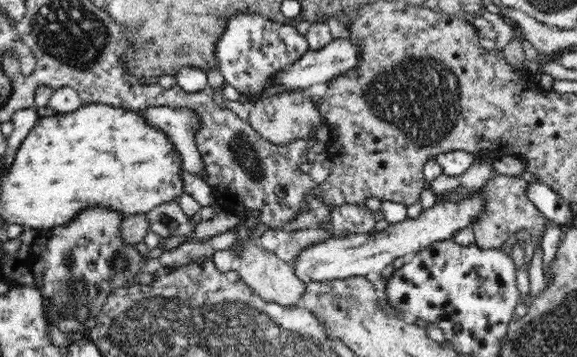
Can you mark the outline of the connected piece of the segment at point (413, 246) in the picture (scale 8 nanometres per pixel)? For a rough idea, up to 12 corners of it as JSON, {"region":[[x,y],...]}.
{"region":[[473,193],[375,234],[310,245],[291,264],[305,284],[380,273],[453,240],[480,214]]}

